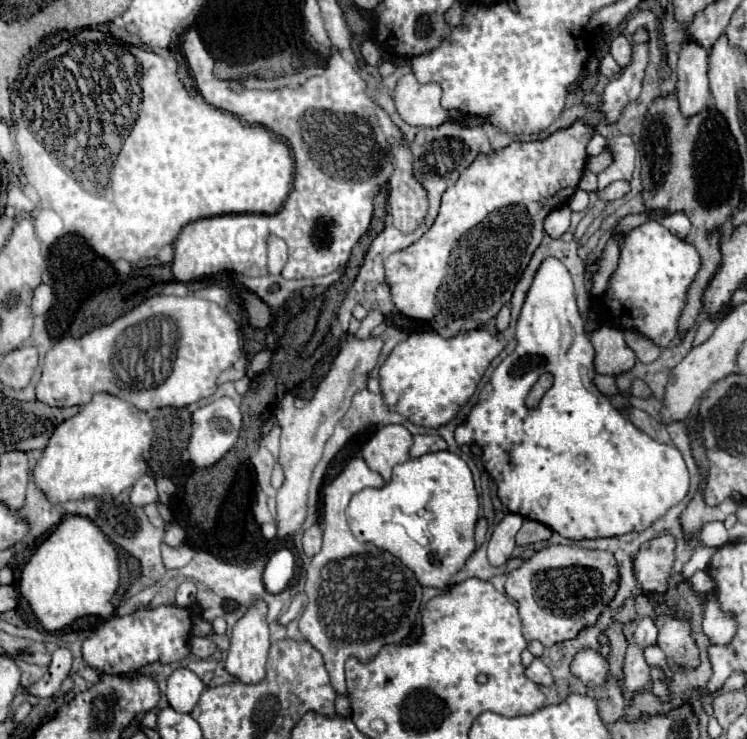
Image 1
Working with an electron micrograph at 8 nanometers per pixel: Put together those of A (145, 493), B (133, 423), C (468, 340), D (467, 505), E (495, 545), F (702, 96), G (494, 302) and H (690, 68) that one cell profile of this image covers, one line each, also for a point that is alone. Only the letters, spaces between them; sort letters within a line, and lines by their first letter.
A
B
C
D
E
F H
G

